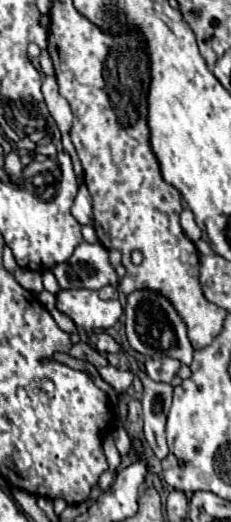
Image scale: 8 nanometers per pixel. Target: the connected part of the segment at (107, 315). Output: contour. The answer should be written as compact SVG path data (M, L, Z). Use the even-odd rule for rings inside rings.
M90 289L60 291L56 295L56 307L66 313L76 327L86 331L114 327L124 313L118 301L104 301L96 291Z

